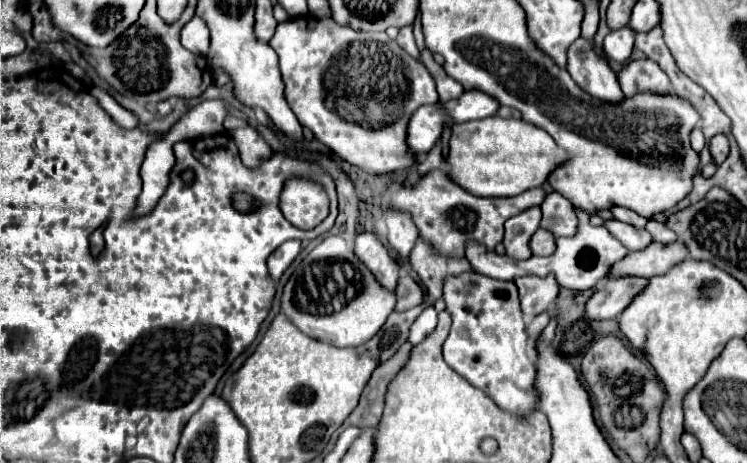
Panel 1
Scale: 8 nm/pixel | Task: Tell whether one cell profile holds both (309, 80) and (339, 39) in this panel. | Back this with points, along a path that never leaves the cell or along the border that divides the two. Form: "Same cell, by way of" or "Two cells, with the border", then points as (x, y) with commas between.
Same cell, by way of (324, 60)

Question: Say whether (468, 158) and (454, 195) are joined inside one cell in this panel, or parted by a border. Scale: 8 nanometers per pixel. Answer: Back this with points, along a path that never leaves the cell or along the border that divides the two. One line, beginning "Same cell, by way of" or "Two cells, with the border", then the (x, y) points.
Two cells, with the border (452, 128), (449, 142), (450, 151), (446, 159), (450, 176), (462, 188), (465, 188), (473, 195), (498, 198), (512, 197)

